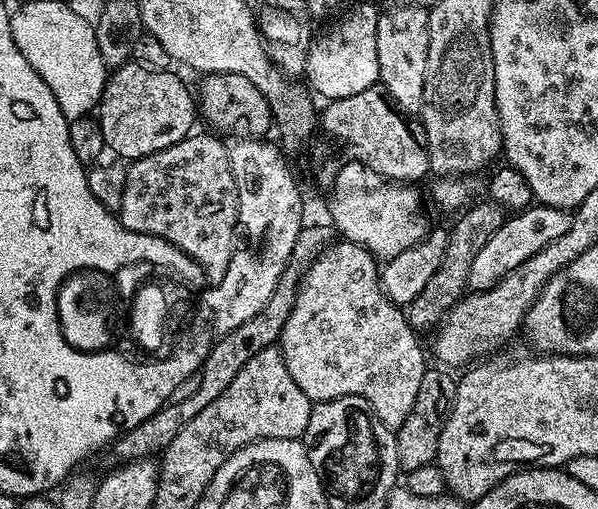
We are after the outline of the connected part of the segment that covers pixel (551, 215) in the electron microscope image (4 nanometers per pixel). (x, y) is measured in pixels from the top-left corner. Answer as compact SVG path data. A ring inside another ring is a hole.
M534 203L527 209L514 212L506 216L505 222L483 243L483 248L479 250L479 255L475 255L475 260L471 262L471 275L469 276L469 289L490 289L495 283L499 283L519 263L527 263L535 251L543 251L551 239L559 239L559 235L567 235L567 231L573 222L573 213L567 209L556 209L550 205Z

